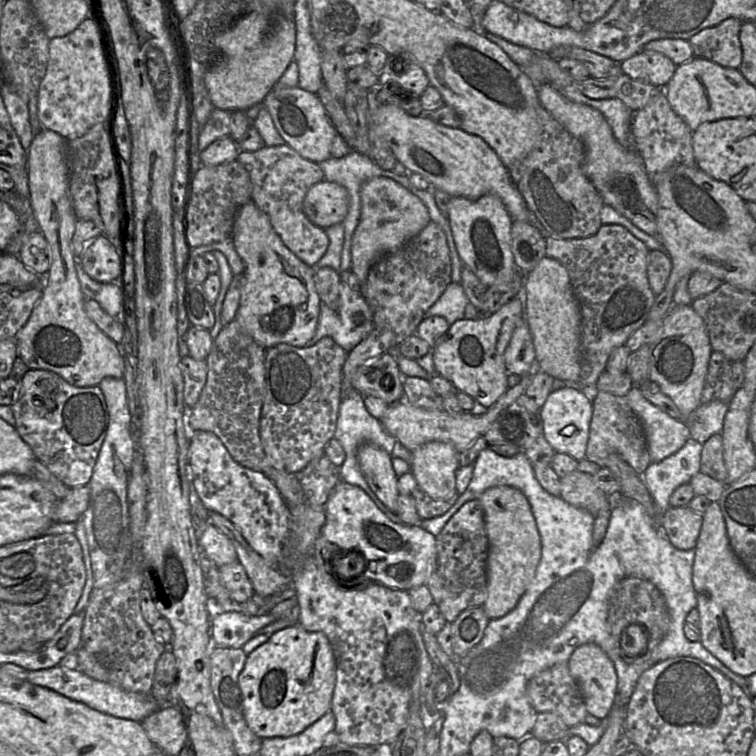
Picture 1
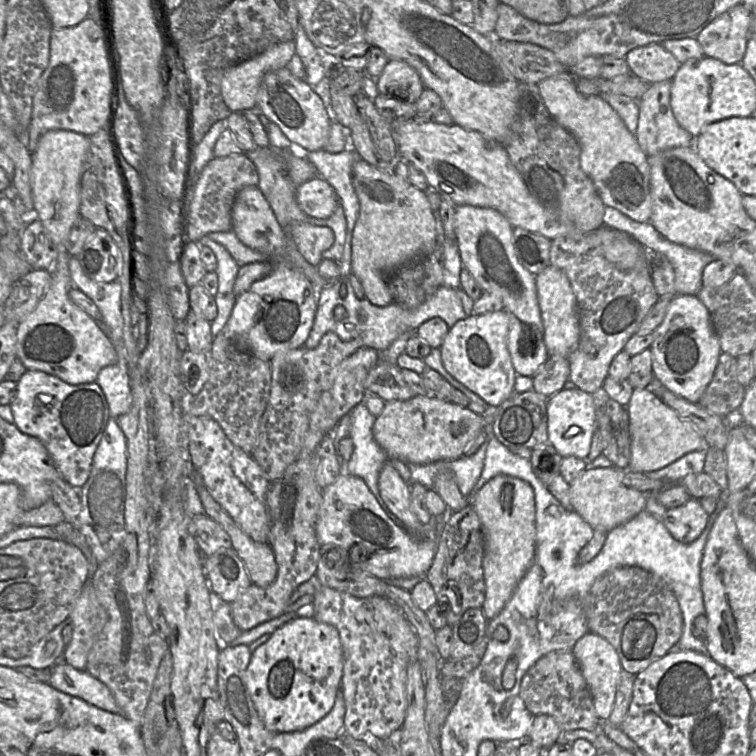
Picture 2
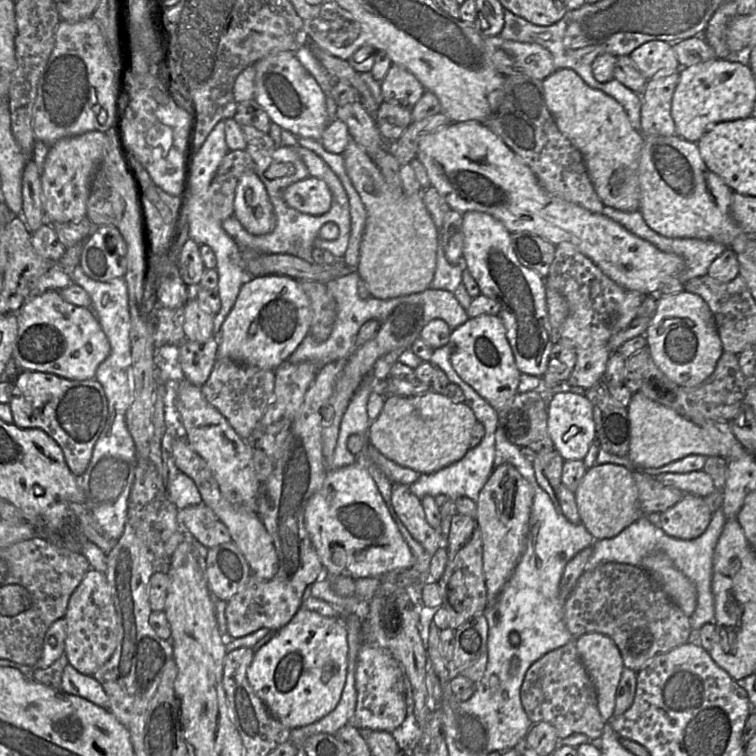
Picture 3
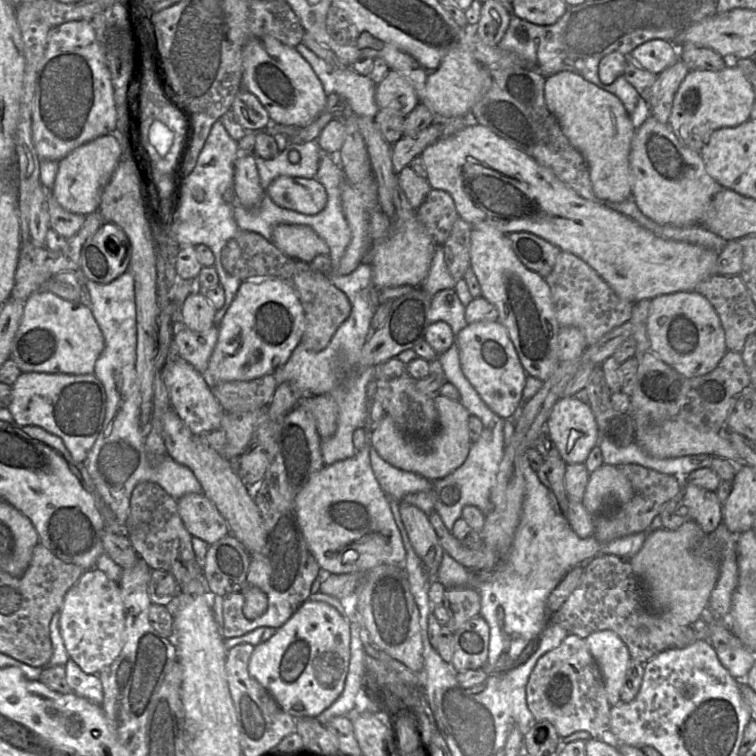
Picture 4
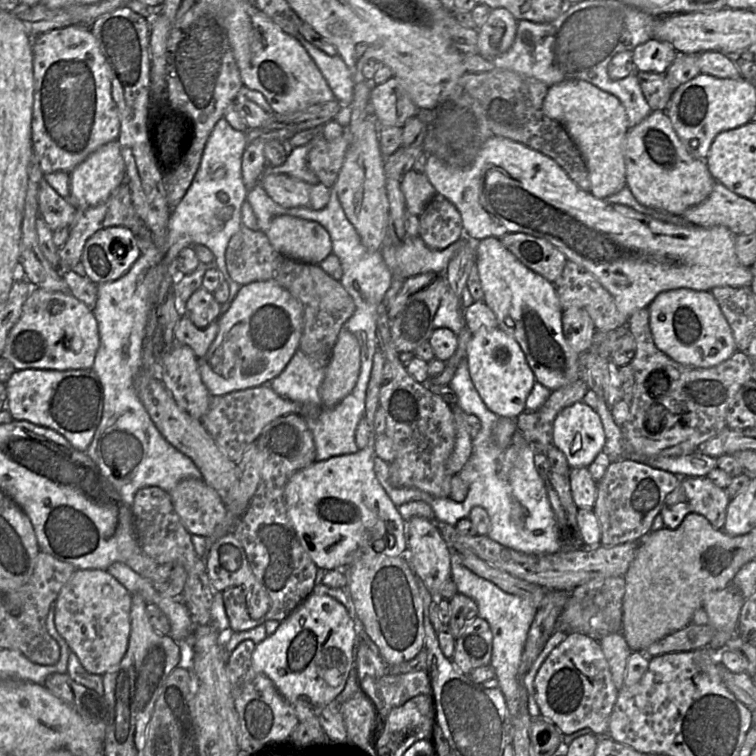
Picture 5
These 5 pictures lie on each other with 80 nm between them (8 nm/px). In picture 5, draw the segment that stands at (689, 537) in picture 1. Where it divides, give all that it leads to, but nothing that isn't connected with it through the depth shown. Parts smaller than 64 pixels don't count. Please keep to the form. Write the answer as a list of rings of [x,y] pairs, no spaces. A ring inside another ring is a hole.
[[[706,476],[680,478],[678,487],[666,496],[660,515],[662,516],[664,526],[669,529],[676,529],[689,513],[700,514],[714,528],[722,529],[730,500],[725,489],[716,486]]]

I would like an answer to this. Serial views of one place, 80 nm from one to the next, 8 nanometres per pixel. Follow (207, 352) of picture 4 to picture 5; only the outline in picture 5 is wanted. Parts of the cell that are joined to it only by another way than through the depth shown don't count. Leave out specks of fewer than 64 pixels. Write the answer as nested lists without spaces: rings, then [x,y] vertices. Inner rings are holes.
[[[184,313],[174,329],[174,337],[177,344],[189,346],[195,356],[200,358],[213,343],[218,329],[218,322],[212,322],[208,327],[200,329]]]

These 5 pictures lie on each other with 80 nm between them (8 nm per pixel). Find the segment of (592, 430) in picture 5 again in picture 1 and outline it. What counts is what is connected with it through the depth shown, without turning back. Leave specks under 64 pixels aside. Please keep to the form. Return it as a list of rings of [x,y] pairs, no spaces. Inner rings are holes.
[[[563,387],[553,390],[540,408],[543,436],[556,453],[567,454],[580,461],[586,455],[592,414],[592,402],[581,389]]]

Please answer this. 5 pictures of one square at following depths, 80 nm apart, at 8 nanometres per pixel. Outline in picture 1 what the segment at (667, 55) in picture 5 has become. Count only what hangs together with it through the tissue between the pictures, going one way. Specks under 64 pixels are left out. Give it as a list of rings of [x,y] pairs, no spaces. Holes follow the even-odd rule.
[[[643,50],[619,63],[622,74],[665,90],[677,66],[665,55]]]

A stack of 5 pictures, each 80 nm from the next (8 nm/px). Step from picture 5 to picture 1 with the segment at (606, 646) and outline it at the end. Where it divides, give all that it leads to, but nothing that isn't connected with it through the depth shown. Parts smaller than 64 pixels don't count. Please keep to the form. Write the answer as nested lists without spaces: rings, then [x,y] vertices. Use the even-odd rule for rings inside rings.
[[[596,644],[575,649],[568,660],[569,672],[577,682],[587,712],[605,719],[616,705],[617,673],[609,656]]]

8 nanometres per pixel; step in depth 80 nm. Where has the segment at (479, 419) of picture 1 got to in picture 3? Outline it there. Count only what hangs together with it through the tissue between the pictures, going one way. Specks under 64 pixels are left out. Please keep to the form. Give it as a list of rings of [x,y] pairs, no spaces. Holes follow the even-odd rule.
[[[441,393],[386,396],[379,416],[371,421],[368,438],[387,459],[419,474],[431,474],[464,457],[476,422],[476,416],[465,403],[453,402]]]

